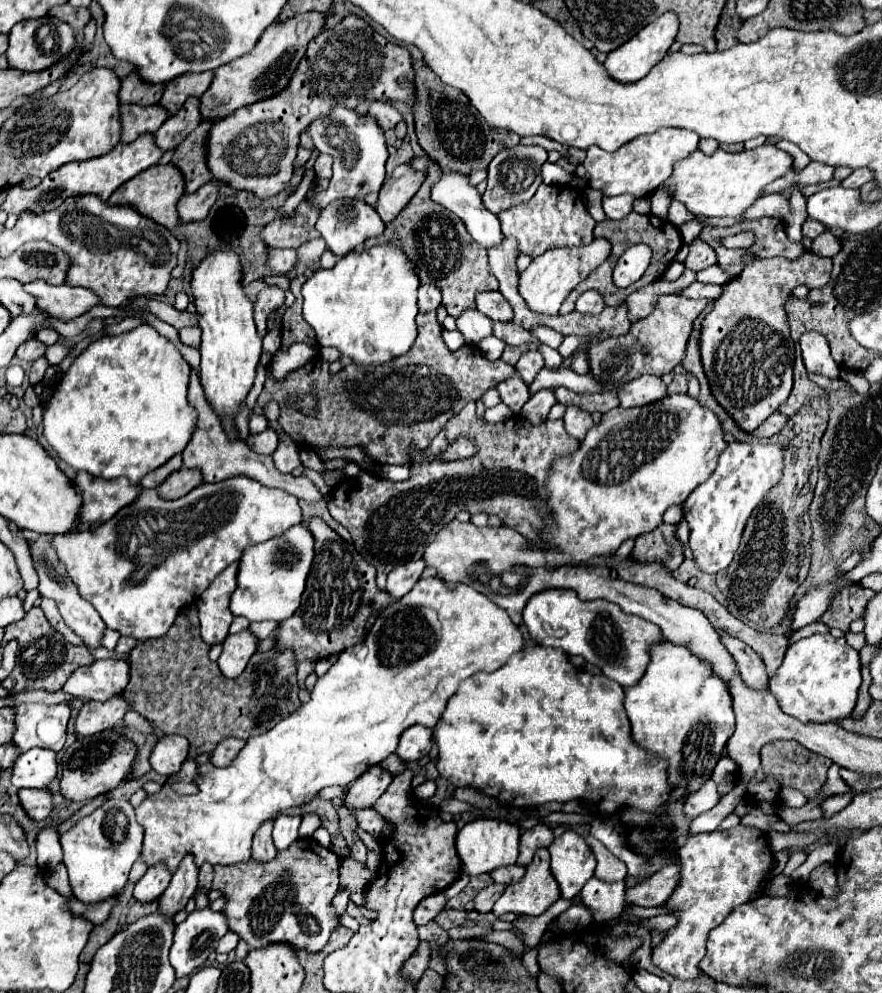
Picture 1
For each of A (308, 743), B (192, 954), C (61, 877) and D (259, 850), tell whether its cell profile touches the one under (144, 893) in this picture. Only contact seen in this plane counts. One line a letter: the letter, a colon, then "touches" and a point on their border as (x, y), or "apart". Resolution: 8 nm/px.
A: touches (162, 864)
B: apart
C: apart
D: apart

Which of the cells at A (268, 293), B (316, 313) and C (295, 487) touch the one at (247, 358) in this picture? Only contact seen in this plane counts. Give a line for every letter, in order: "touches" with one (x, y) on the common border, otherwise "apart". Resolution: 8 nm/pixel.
A: touches (254, 321)
B: apart
C: touches (214, 410)

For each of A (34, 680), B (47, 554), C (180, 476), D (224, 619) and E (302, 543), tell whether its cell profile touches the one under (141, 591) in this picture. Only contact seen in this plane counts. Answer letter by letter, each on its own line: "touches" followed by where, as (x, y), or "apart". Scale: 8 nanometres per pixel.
A: apart
B: touches (75, 584)
C: touches (180, 496)
D: touches (215, 579)
E: touches (267, 540)

